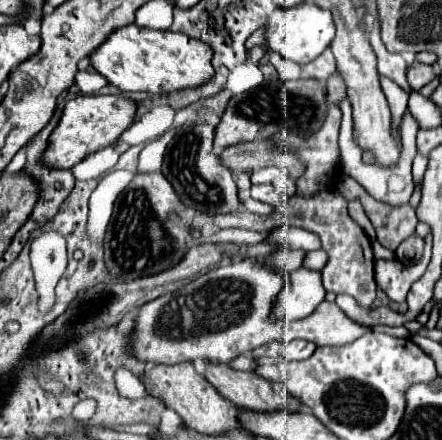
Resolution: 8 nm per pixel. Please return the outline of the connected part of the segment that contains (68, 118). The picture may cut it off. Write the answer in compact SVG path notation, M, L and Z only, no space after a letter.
M75 96L63 108L63 116L49 138L49 150L45 152L45 162L55 168L71 168L89 154L113 146L123 130L135 122L137 102L123 96Z

